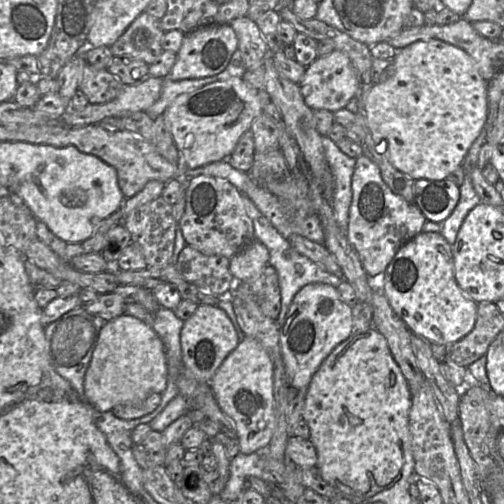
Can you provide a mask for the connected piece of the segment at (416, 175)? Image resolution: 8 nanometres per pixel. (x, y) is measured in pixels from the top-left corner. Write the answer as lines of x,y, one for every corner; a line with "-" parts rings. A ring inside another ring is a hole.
438,39
416,41
405,48
397,49
393,59
395,73
386,82
374,84
365,101
367,125
372,132
373,140
379,143
382,139
387,142
387,150
391,164
413,180
443,180
463,163
473,142
481,133
488,117
488,82
479,73
473,59
461,48

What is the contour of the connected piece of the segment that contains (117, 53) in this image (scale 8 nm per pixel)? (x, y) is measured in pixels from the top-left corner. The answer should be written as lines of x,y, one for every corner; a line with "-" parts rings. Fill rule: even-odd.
144,11
111,46
111,53
114,57
133,58
151,65
163,52
163,35
161,22

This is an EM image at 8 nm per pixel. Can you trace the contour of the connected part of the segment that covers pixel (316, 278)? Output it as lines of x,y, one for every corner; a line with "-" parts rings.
244,194
242,199
247,215
250,217
254,227
254,239
261,242
266,246
269,251
269,265
272,266
278,275
280,296
281,296
281,310
279,316
276,319
276,324
279,328
283,325
288,308
294,298
294,296
308,284
329,284
333,287
337,287
342,280
342,276
332,274
306,256
298,253
286,238
284,238
267,220
267,218
257,209
254,203

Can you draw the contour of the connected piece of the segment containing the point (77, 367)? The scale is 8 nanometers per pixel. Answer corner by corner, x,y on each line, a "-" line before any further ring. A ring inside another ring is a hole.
80,306
51,322
44,330
48,358
53,369
71,384
81,400
84,400
85,373
104,323
102,318
90,315

